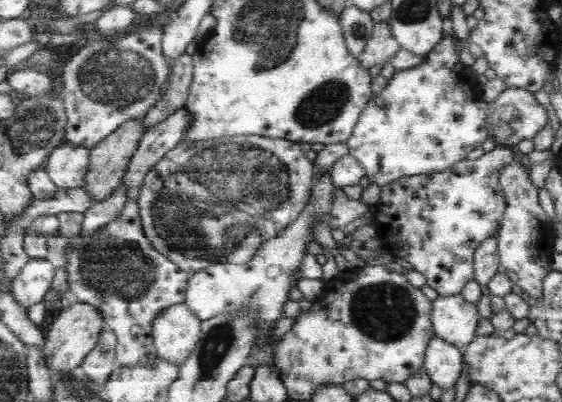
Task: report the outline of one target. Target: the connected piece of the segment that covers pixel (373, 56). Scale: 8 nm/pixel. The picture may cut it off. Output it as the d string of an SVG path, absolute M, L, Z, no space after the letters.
M379 22L375 23L372 39L368 41L364 50L359 63L368 70L371 66L382 65L389 58L396 56L396 53L401 50L401 46L394 38L389 23Z

